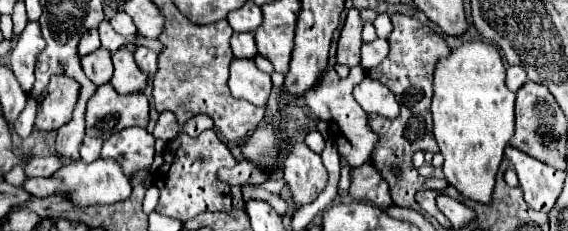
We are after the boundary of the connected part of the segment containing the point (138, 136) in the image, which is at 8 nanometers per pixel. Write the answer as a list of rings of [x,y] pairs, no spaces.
[[[126,127],[120,133],[114,133],[110,139],[104,141],[102,159],[108,159],[108,157],[120,161],[124,173],[130,177],[134,171],[144,169],[146,165],[152,165],[152,161],[154,161],[154,137],[142,127]]]

